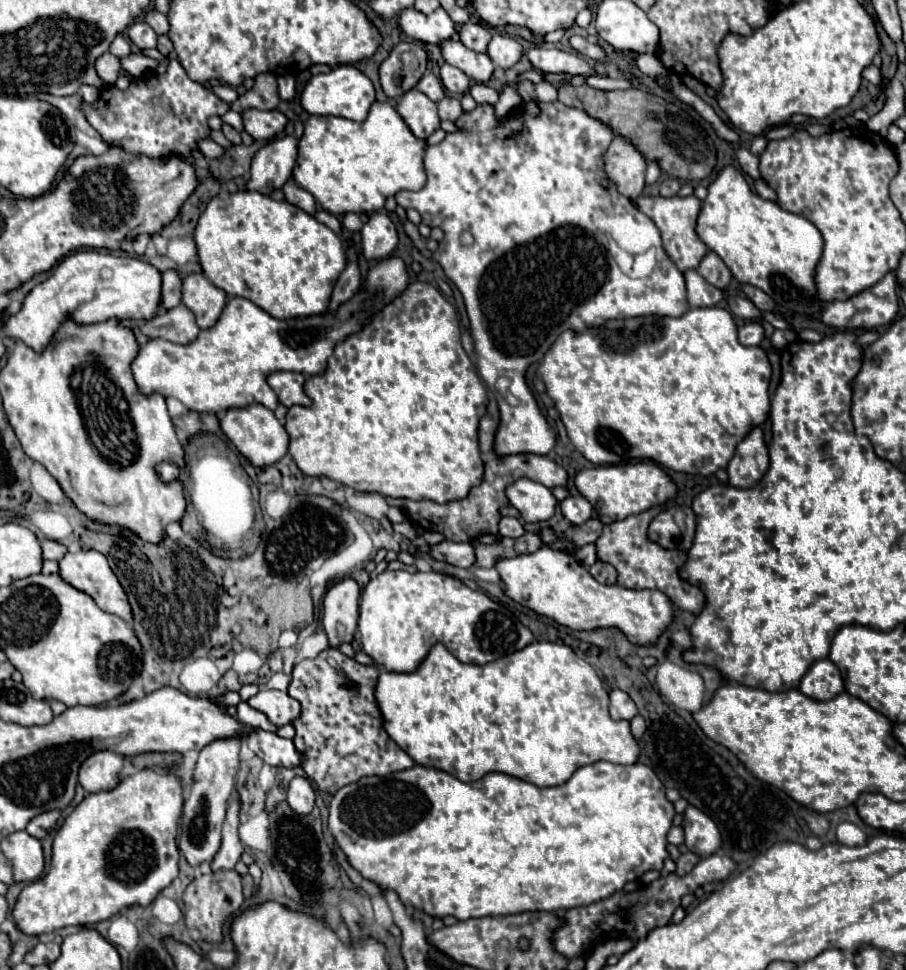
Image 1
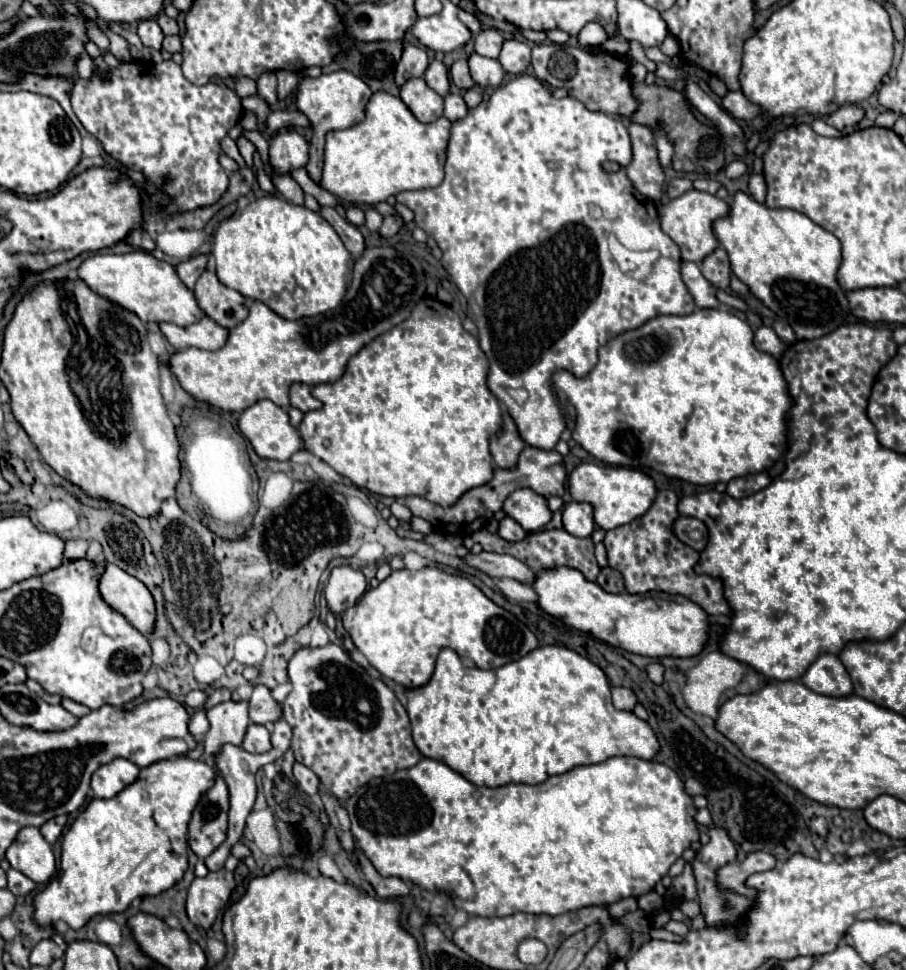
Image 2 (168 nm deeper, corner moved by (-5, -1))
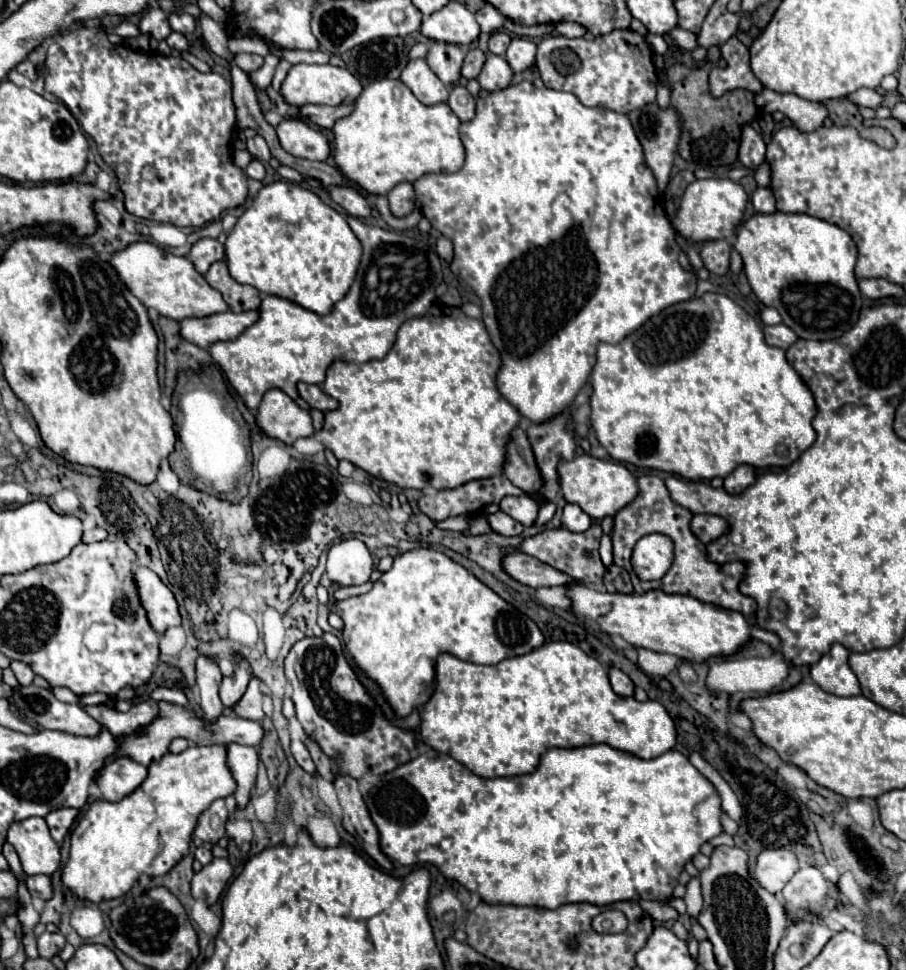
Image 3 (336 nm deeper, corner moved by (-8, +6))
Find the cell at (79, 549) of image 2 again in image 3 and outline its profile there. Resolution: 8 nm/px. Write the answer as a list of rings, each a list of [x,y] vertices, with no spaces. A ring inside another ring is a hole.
[[[99,527],[83,531],[83,537],[81,537],[83,543],[95,543],[95,541],[103,541],[103,539],[107,539],[107,531],[99,529]]]

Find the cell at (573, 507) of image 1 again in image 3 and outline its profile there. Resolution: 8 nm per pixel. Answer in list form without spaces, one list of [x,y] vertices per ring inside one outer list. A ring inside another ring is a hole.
[[[567,503],[565,509],[563,509],[563,517],[561,517],[563,525],[569,529],[569,531],[575,531],[575,533],[581,533],[581,531],[587,531],[593,523],[593,519],[575,503]]]

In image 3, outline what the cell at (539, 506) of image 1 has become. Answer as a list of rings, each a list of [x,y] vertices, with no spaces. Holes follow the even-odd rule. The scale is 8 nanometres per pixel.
[[[503,497],[499,503],[501,511],[505,511],[509,517],[515,517],[515,521],[523,523],[525,527],[535,525],[539,503],[533,497]]]

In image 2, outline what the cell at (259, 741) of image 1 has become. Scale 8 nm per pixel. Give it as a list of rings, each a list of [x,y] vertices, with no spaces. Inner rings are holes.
[[[250,724],[246,728],[246,734],[244,734],[244,740],[242,740],[242,748],[246,752],[256,752],[256,754],[262,754],[262,752],[268,752],[272,748],[270,744],[270,734],[264,726],[258,726],[258,724]]]

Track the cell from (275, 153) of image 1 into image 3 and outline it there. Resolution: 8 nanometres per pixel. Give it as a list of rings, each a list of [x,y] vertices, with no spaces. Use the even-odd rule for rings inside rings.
[[[285,119],[277,125],[281,147],[301,159],[325,161],[329,157],[329,141],[321,131],[301,119]]]

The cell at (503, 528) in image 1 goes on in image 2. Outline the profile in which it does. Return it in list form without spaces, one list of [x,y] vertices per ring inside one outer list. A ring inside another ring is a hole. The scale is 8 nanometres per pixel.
[[[506,516],[504,520],[500,520],[498,534],[500,534],[504,540],[508,540],[508,542],[518,542],[518,540],[522,540],[522,538],[526,536],[526,532],[522,530],[522,526],[520,526],[516,520],[508,518],[508,516]]]

